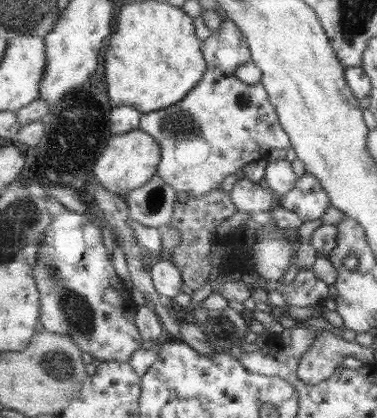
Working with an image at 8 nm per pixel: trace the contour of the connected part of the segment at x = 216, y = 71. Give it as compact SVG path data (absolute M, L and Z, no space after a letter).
M225 18L220 32L211 33L203 40L202 51L208 70L198 86L181 103L144 113L139 126L162 146L157 174L173 186L178 195L196 197L220 189L230 174L266 159L274 148L286 150L293 146L264 84L250 86L236 78L239 66L254 63L242 29Z

